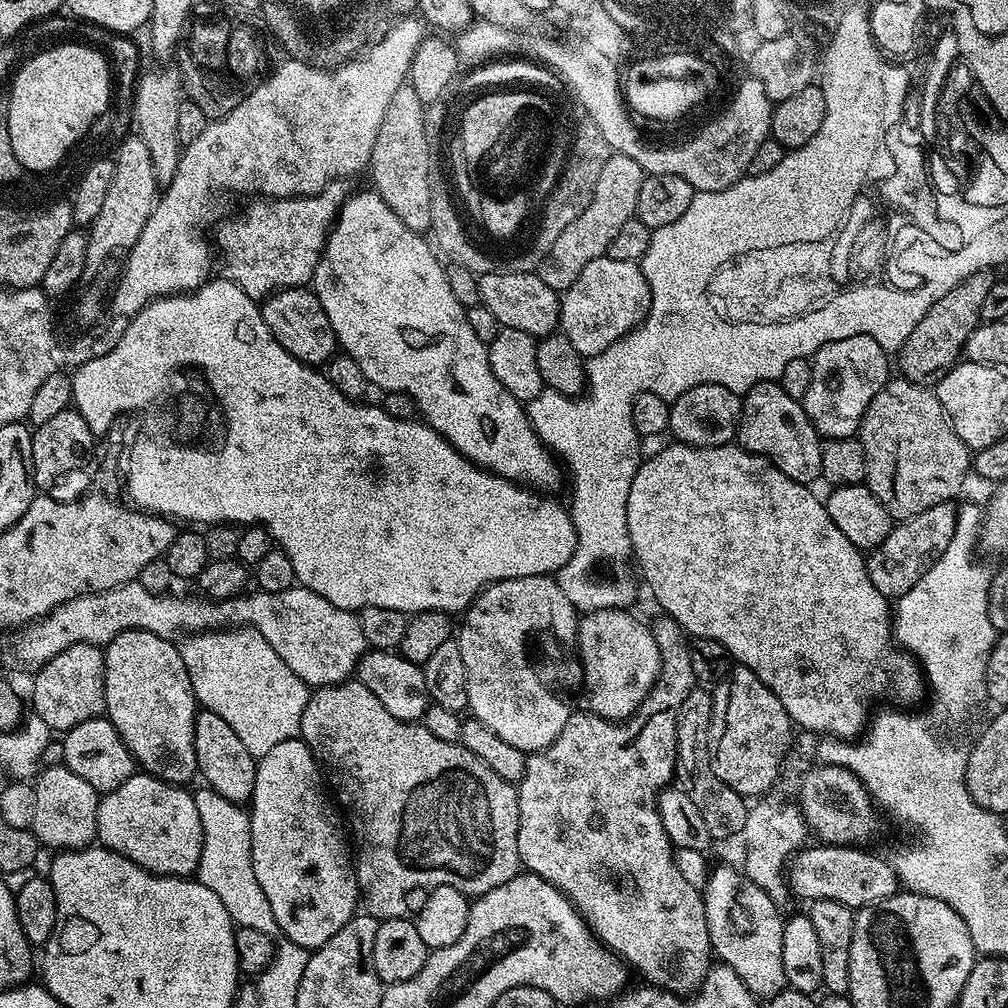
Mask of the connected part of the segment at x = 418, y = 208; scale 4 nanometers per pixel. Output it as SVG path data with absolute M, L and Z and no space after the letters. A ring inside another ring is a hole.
M405 82L398 90L394 90L394 98L390 98L390 106L386 106L386 114L382 114L382 126L378 126L378 138L374 138L370 173L372 172L371 187L384 199L386 206L390 206L390 210L398 214L398 218L402 218L407 228L424 234L429 231L431 220L427 180L428 156L424 144L426 123L421 123L420 105L422 101L418 98L418 94L414 94L414 86L411 82Z

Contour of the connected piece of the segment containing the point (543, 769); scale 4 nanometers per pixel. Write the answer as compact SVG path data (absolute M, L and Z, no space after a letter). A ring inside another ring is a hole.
M663 614L657 615L657 617L656 621L651 621L650 627L658 642L660 673L654 682L654 686L646 694L646 698L642 698L642 702L634 710L634 714L630 714L624 720L615 721L596 716L587 710L573 711L569 715L566 726L562 726L562 734L558 734L558 738L554 738L552 745L528 756L526 774L522 774L518 785L518 822L520 823L518 826L518 854L520 855L521 865L531 875L541 876L543 880L554 885L559 892L563 892L576 905L576 911L581 916L590 918L590 924L595 935L627 965L630 965L633 969L636 967L648 979L645 981L651 987L661 988L667 992L673 992L676 996L688 998L699 988L710 967L710 957L713 955L710 930L706 926L706 906L704 905L701 889L690 886L690 882L686 882L686 877L678 870L676 853L666 830L662 826L662 818L658 814L656 800L660 797L660 791L673 783L676 775L678 710L682 710L682 701L686 698L686 694L690 694L692 688L697 687L698 682L694 678L694 670L690 663L690 637L688 633L685 632L681 624L674 622L674 618ZM604 868L613 868L616 872L625 872L632 879L632 884L636 887L636 893L633 896L627 896L624 892L604 892Z

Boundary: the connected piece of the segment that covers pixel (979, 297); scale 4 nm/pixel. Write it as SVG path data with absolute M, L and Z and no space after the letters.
M983 268L957 281L952 290L947 291L942 298L936 299L931 304L898 353L902 368L901 375L905 379L924 384L928 379L931 381L942 376L957 363L970 333L981 321L983 299L987 297L988 291L996 280L997 275L993 269Z

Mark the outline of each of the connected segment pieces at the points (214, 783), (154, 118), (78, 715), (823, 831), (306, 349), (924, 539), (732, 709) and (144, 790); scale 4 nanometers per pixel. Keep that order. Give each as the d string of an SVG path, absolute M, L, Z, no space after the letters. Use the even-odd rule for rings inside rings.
M197 711L194 722L194 754L199 775L204 776L203 783L212 788L222 798L244 806L252 799L254 778L256 777L257 757L246 750L245 744L234 734L230 722L226 722L219 714Z
M156 67L160 68L154 69L153 72L145 71L137 79L134 124L136 128L140 127L139 135L146 142L146 148L150 150L157 185L167 186L178 170L182 151L178 138L178 106L182 99L182 81L175 67Z
M79 644L70 646L70 650L62 650L62 654L50 658L50 662L46 662L31 680L31 711L42 718L53 733L66 733L78 726L78 722L90 722L90 718L105 715L104 648L99 644Z
M833 764L815 766L800 780L798 807L804 816L807 831L817 841L825 844L860 846L876 832L877 805L859 780L850 770Z
M311 287L282 288L273 292L260 304L260 317L266 326L270 326L270 334L280 343L282 350L294 354L294 358L304 364L327 365L338 351L334 326L330 326L330 318L326 318L326 310L322 310L322 302L318 302Z
M952 502L930 506L930 510L922 510L922 514L899 521L886 542L867 553L868 577L870 582L874 582L878 594L899 598L914 586L914 582L918 582L918 578L922 578L922 574L926 574L926 570L930 570L934 562L938 562L938 558L942 558L946 546L950 546L950 538L954 536L957 511L957 505Z
M733 667L728 675L714 685L712 693L712 721L708 743L712 749L712 769L730 790L745 798L759 798L773 791L772 783L780 776L780 763L788 752L794 725L782 702L764 685L762 678L748 668Z
M131 776L126 782L122 782L122 786L118 786L118 790L101 795L96 840L111 852L130 858L130 862L156 876L191 877L202 858L202 822L198 818L198 806L194 806L194 795L188 790L178 784L168 784L156 776Z

